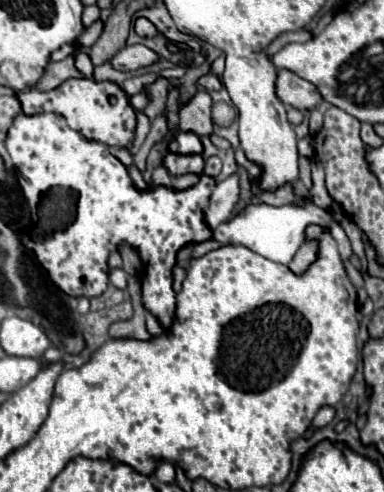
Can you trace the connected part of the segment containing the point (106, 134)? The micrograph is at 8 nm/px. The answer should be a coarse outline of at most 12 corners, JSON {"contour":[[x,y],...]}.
{"contour":[[88,75],[18,93],[22,111],[60,113],[84,139],[124,147],[136,113],[126,93]]}

